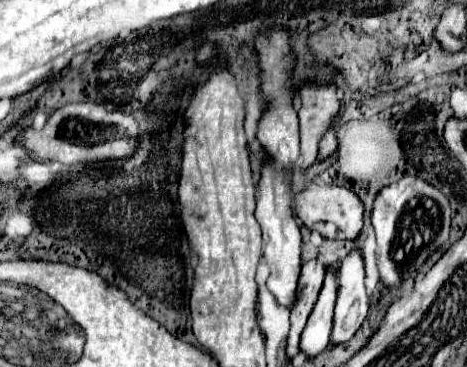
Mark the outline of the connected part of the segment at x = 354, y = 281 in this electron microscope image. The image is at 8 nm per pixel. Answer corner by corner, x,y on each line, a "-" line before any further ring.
355,247
341,263
339,269
339,297
335,305
333,321
333,343
349,341
369,311
369,295
365,291
365,261
361,251

